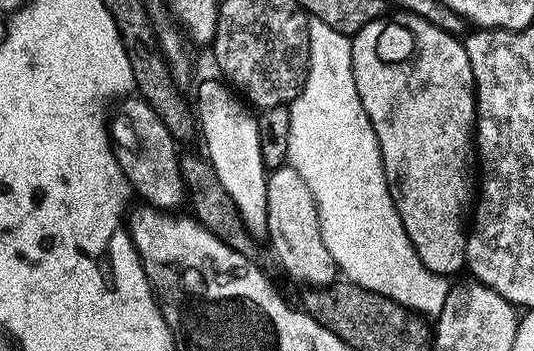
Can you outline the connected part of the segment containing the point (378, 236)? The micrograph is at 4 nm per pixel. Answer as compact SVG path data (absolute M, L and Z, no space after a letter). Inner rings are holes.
M317 19L311 20L309 29L309 75L304 91L290 107L292 136L288 162L295 171L302 173L302 179L306 181L306 185L310 185L310 193L314 193L322 225L322 241L326 241L330 257L334 257L339 274L347 282L372 294L392 299L398 306L421 317L440 315L443 311L445 314L450 303L449 280L445 276L430 273L426 265L422 265L402 225L402 217L388 188L380 142L358 93L352 39L330 29L330 25L322 25L322 21Z

